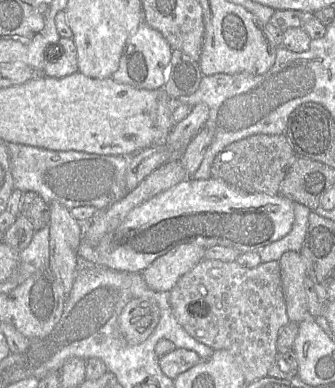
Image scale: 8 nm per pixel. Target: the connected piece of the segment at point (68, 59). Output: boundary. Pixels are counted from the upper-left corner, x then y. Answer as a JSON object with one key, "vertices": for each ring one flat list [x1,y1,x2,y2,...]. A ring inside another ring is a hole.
{"vertices":[[63,38,59,40,59,46,49,49,49,61,46,62,43,76,52,78,63,78,78,72,77,48,73,38]]}

